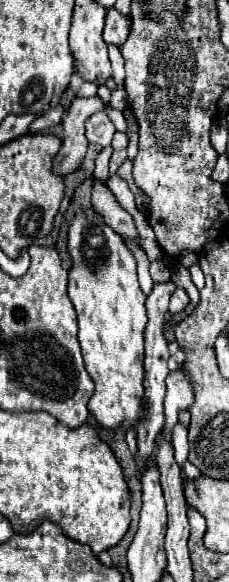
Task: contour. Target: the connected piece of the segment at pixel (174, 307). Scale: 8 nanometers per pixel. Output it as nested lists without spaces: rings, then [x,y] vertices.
[[[178,288],[178,290],[172,294],[172,298],[170,298],[170,314],[182,312],[182,310],[184,310],[188,304],[190,304],[188,294],[186,294],[182,288]]]

